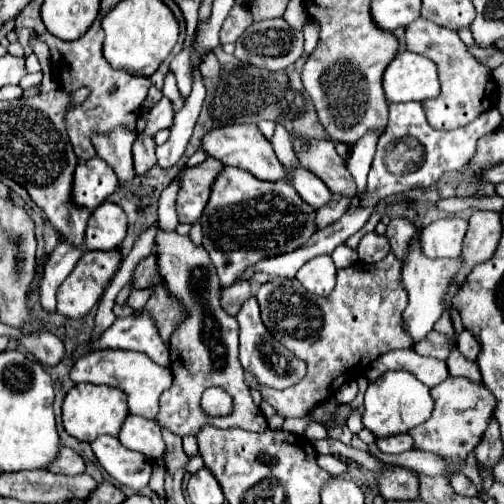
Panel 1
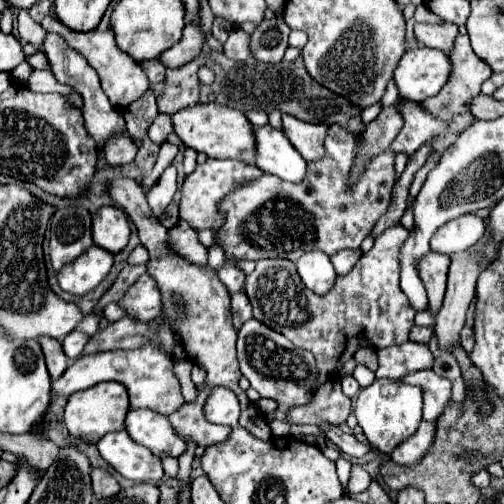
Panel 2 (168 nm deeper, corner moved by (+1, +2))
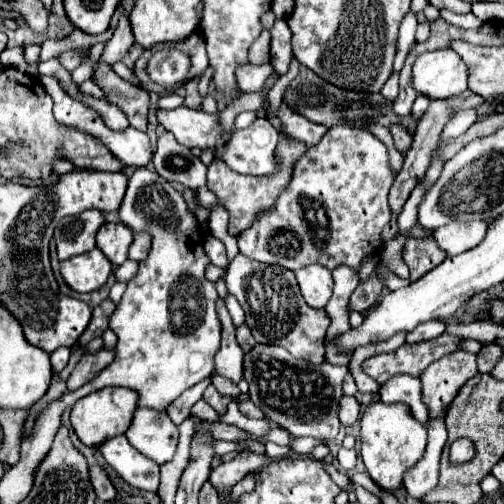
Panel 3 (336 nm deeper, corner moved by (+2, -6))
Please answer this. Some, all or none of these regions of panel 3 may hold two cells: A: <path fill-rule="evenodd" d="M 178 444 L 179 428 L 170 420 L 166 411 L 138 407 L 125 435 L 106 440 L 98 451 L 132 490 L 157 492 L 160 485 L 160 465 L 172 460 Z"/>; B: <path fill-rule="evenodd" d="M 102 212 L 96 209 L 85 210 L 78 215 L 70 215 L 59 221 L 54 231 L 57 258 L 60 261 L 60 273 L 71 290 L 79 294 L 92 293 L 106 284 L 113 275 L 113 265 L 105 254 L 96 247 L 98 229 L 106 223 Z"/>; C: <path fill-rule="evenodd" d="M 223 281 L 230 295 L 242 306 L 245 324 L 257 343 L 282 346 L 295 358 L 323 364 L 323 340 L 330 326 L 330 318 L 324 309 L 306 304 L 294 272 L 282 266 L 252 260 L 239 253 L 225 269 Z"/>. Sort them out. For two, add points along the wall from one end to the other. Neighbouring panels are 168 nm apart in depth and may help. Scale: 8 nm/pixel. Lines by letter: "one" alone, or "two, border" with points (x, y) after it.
A: two, border (125, 435), (127, 441), (137, 451), (159, 465)
B: two, border (95, 247), (84, 253), (72, 255), (60, 263)
C: one

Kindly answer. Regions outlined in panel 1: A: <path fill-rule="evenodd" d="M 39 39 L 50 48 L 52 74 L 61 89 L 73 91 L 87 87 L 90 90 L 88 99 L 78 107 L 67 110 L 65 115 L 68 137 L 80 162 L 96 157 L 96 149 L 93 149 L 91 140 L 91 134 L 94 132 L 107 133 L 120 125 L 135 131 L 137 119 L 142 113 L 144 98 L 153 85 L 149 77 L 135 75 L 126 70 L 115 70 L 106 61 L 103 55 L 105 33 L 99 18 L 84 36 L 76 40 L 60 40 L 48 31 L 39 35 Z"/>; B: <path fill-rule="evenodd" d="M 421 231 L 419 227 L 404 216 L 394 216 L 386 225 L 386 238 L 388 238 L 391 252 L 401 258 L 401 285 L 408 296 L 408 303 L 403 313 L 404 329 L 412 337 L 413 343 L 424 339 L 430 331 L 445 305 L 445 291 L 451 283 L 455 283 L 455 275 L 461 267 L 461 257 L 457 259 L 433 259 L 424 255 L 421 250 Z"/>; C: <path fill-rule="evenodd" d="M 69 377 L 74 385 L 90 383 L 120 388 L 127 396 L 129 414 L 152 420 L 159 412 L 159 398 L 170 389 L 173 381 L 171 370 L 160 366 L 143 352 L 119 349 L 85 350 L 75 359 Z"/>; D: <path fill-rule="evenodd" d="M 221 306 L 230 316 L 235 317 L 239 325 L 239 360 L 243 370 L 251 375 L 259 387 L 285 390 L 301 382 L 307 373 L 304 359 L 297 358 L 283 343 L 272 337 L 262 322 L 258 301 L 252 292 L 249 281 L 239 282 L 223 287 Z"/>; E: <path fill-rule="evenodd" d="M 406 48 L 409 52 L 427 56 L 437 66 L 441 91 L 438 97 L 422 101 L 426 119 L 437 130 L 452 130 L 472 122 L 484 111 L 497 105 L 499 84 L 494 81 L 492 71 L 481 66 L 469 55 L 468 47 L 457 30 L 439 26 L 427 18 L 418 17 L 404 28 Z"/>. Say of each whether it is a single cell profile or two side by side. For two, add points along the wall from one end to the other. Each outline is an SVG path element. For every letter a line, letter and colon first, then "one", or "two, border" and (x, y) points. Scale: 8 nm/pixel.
A: one
B: two, border (416, 228), (407, 243), (407, 251), (403, 260)
C: one
D: two, border (254, 297), (250, 297), (241, 306), (235, 317)
E: one

